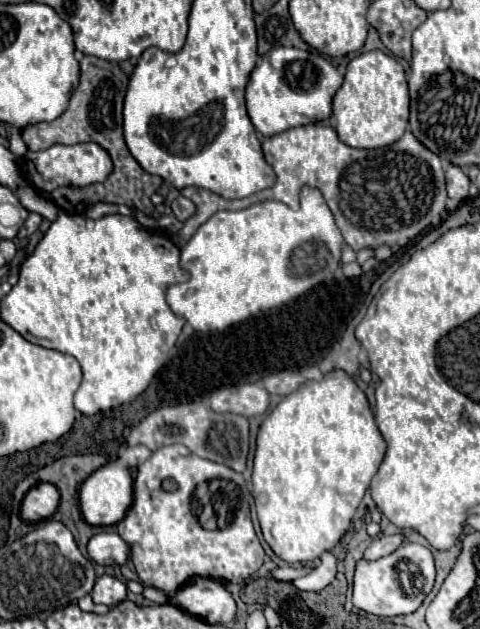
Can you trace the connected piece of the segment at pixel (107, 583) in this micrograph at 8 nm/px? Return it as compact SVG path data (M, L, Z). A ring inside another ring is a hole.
M101 576L95 580L95 588L91 596L93 596L93 602L113 608L123 600L127 600L127 586L115 576Z

